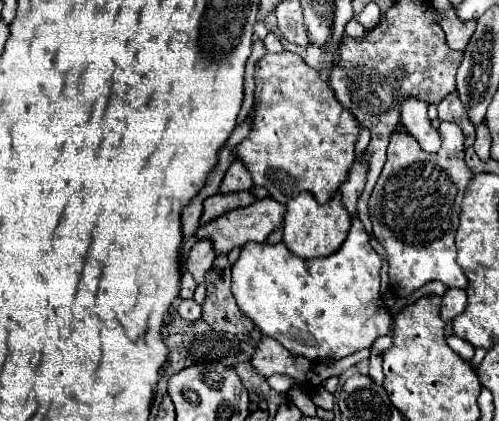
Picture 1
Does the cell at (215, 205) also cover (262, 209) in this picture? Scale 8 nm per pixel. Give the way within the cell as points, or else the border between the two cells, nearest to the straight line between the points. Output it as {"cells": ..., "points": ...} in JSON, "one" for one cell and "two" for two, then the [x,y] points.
{"cells":"two","points":[[201,225],[207,224],[210,220],[214,220],[214,218],[218,218],[218,216],[222,216],[222,214],[230,210],[250,205],[257,200]]}

